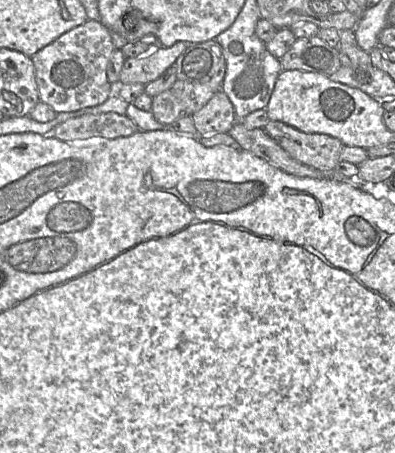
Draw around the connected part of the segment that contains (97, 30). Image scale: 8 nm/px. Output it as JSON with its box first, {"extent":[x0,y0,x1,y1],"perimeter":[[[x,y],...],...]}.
{"extent":[31,19,116,113],"perimeter":[[[88,19],[65,32],[31,57],[39,99],[56,113],[104,103],[116,91],[107,77],[107,65],[114,49],[110,31],[100,21]]]}

